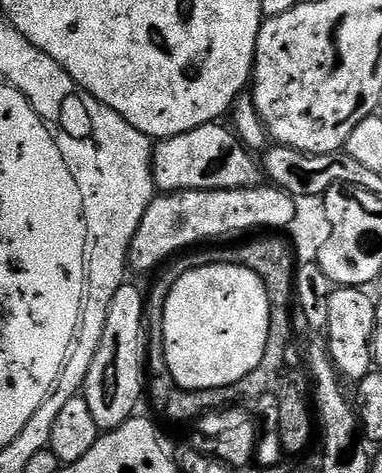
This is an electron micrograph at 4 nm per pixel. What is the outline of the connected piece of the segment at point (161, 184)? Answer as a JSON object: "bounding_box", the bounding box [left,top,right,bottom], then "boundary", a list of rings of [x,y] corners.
{"bounding_box":[153,123,263,194],"boundary":[[[221,123],[200,125],[183,135],[166,137],[153,146],[153,184],[162,194],[186,189],[251,189],[263,181],[263,169],[252,152]]]}

